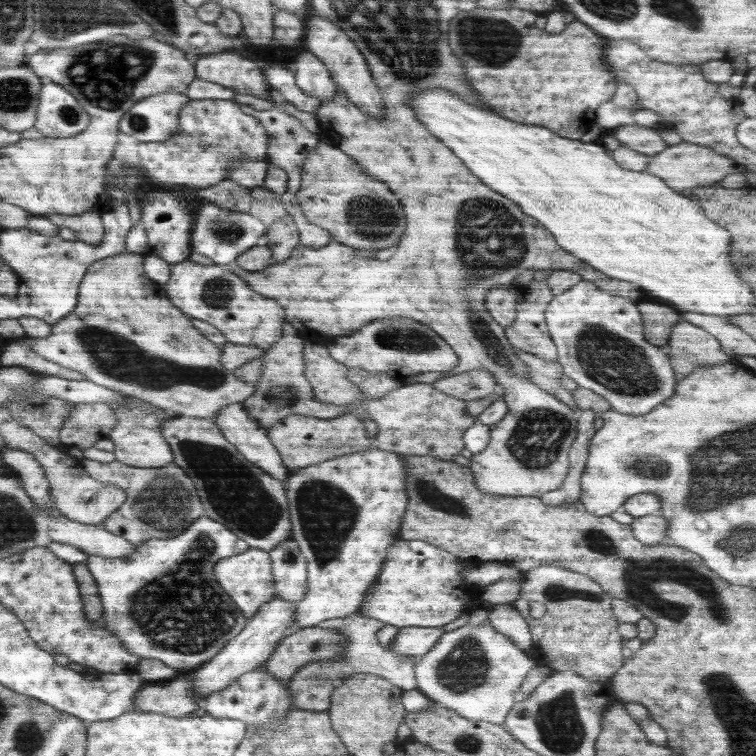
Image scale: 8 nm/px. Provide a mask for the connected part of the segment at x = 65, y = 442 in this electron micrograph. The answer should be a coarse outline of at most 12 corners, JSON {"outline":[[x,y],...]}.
{"outline":[[74,403],[62,446],[85,450],[108,437],[116,422],[110,405]]}

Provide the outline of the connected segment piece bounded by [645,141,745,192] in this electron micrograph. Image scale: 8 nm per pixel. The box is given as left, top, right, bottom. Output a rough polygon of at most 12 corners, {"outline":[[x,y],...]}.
{"outline":[[682,141],[653,155],[648,174],[681,192],[745,172],[706,146]]}

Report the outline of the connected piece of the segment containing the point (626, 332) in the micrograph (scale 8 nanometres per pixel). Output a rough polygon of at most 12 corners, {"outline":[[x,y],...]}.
{"outline":[[582,280],[545,311],[562,373],[620,414],[676,391],[637,302]]}

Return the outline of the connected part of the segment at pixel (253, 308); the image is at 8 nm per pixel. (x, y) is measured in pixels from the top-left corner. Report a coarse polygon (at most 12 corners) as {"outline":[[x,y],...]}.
{"outline":[[186,260],[170,302],[228,342],[267,351],[285,308],[224,265]]}

